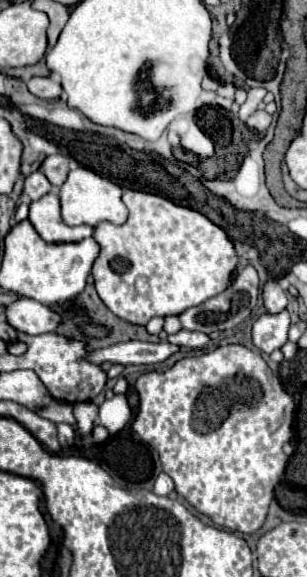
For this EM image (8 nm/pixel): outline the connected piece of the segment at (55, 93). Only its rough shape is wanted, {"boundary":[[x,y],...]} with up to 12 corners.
{"boundary":[[33,77],[27,87],[39,99],[59,99],[61,83],[53,77]]}

